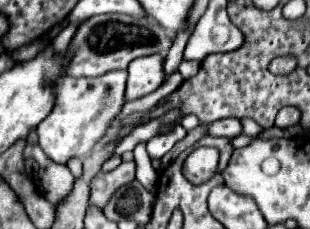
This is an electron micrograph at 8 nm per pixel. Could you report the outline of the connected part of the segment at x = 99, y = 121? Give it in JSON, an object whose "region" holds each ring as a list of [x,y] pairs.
{"region":[[[126,70],[106,72],[98,78],[58,78],[54,84],[54,108],[38,124],[38,144],[46,156],[50,156],[54,162],[66,164],[72,156],[90,154],[96,140],[102,138],[112,126],[124,104],[126,78]]]}

